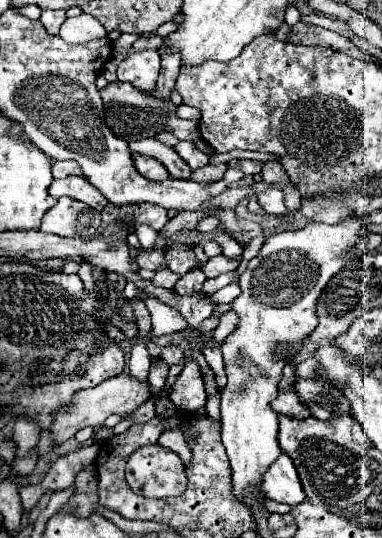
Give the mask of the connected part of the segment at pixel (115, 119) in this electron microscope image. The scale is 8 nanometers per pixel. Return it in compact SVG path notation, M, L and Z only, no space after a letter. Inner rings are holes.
M115 82L115 84L107 84L103 90L99 90L99 94L105 102L105 116L107 116L105 122L117 138L123 138L127 142L129 140L139 140L139 138L153 138L157 132L161 132L165 128L173 130L179 140L197 142L201 138L197 122L177 118L177 114L175 114L177 108L173 106L173 102L161 102L157 98L157 92L141 94L137 88L133 88L129 84ZM111 102L117 102L117 104L111 104Z

